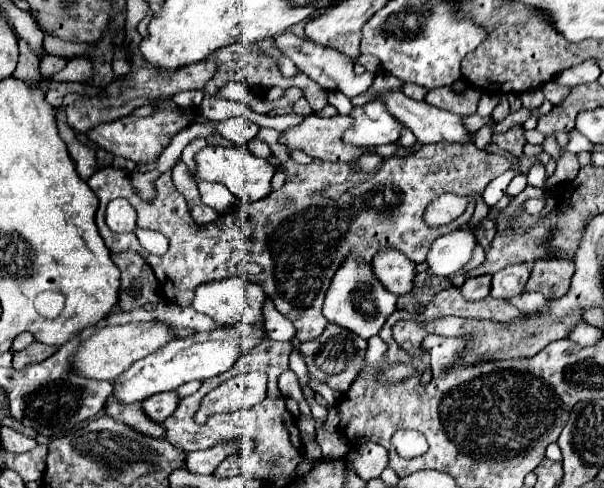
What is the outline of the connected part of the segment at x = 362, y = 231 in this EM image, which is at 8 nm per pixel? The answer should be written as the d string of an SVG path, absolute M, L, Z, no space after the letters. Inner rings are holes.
M433 143L423 145L419 151L407 157L385 157L381 167L369 179L349 187L345 195L341 195L337 201L331 201L323 199L319 191L327 183L349 181L353 167L347 163L325 163L319 159L313 159L313 163L309 165L301 165L289 159L283 163L287 179L279 191L273 191L269 197L257 203L241 205L239 209L235 207L233 211L219 215L213 223L207 225L197 225L191 219L185 197L171 181L171 171L165 171L155 181L157 195L151 203L139 197L133 187L131 175L123 169L97 169L87 179L87 185L99 197L95 221L109 251L115 255L125 251L139 253L151 265L169 301L189 307L197 285L209 283L213 279L233 277L235 267L239 267L241 261L255 261L263 267L263 271L251 277L251 281L261 285L263 291L273 299L277 311L293 321L299 341L309 341L321 335L327 325L327 319L321 313L321 305L331 277L335 275L345 255L355 251L365 261L371 261L381 247L389 245L405 253L411 261L423 263L431 249L431 243L437 237L465 225L475 209L475 201L471 201L465 213L455 221L441 227L429 227L423 221L429 203L443 193L481 195L483 189L509 167L511 163L505 157L479 151L473 143L469 143L469 147L461 147L461 143ZM115 197L125 197L133 205L133 209L137 211L137 227L155 229L169 237L169 251L165 255L149 255L139 245L135 231L115 233L105 225L105 207ZM287 199L293 199L295 203L287 205Z

